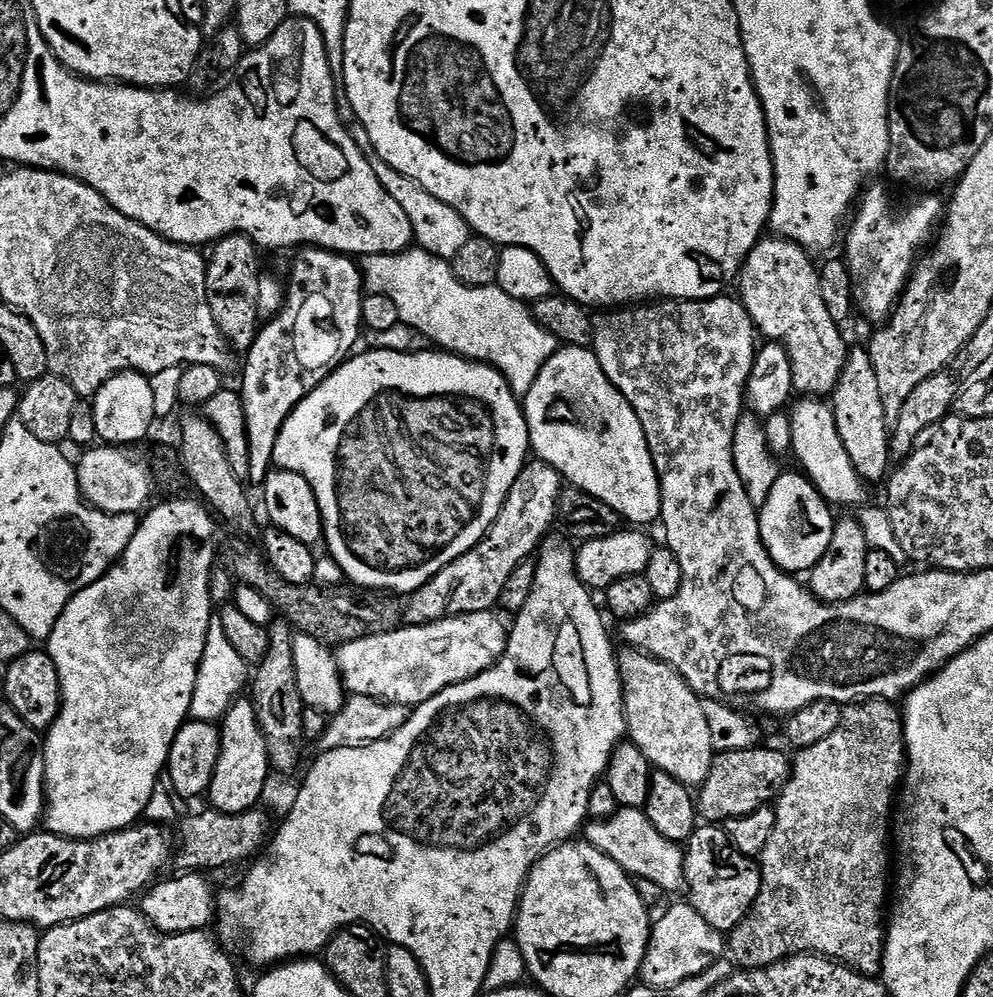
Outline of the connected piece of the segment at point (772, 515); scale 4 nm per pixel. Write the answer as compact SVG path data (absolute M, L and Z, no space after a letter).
M796 472L777 475L764 507L758 512L760 537L764 549L783 572L808 574L822 554L826 554L826 546L830 546L834 527L833 509L808 476Z

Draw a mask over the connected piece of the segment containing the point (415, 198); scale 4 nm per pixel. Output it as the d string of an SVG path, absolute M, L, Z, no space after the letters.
M356 122L351 125L350 131L358 150L362 150L364 157L372 161L372 169L378 182L387 190L390 198L394 198L394 202L398 202L398 206L402 206L402 210L406 210L406 218L410 218L415 243L425 252L429 252L431 256L450 258L454 254L458 254L458 250L462 250L462 246L466 246L470 235L470 229L462 218L462 214L458 214L458 210L446 206L446 202L434 198L434 194L430 194L418 182L406 178L401 172L394 170L394 166L386 163L378 154L378 150L374 150L374 142L370 142L370 133L366 130L366 126Z

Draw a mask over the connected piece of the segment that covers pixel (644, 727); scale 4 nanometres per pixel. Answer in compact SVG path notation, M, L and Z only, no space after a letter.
M635 650L621 651L618 656L620 682L624 686L624 723L631 743L640 747L653 769L673 776L685 786L703 784L714 759L710 725L706 723L704 700L682 679L669 664Z

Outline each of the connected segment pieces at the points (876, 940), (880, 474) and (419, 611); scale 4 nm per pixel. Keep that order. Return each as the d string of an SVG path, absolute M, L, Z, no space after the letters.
M865 700L863 702L857 702L854 704L849 704L842 711L840 721L838 722L837 728L834 730L832 734L828 737L823 738L820 742L816 742L814 745L809 748L799 749L795 753L794 759L790 764L790 775L788 777L788 781L786 782L786 786L780 792L780 795L776 797L774 801L774 807L776 809L776 817L774 818L774 830L770 834L770 842L766 842L766 850L762 850L762 854L758 858L758 867L760 869L760 889L758 890L758 896L754 903L752 903L752 909L748 911L745 916L742 918L742 922L740 925L734 929L732 929L730 935L726 940L726 948L727 951L732 956L731 959L735 961L735 963L739 965L741 969L751 970L753 968L769 968L771 964L777 964L780 960L789 960L792 956L803 956L805 954L811 954L813 956L827 956L857 972L860 973L861 976L866 976L869 978L875 977L877 973L881 971L882 961L884 958L884 938L886 935L885 928L885 920L886 920L886 908L884 912L884 891L887 888L890 888L890 876L888 880L888 876L884 871L888 868L888 848L890 852L890 824L888 828L888 815L892 812L892 799L897 799L898 789L902 784L902 777L906 772L906 749L904 747L904 724L902 721L902 712L899 707L895 703L889 702L887 700Z
M853 347L849 351L844 372L836 383L835 392L831 393L830 405L836 416L842 446L860 479L865 482L883 481L890 472L890 425L884 414L882 394L878 394L878 374L874 374L872 357L867 347Z
M536 458L524 465L511 487L497 520L484 540L473 544L463 556L449 559L447 566L430 582L407 597L402 608L405 625L436 624L455 616L493 611L511 576L517 575L520 563L543 545L548 532L558 520L556 507L560 501L562 477L549 464Z

